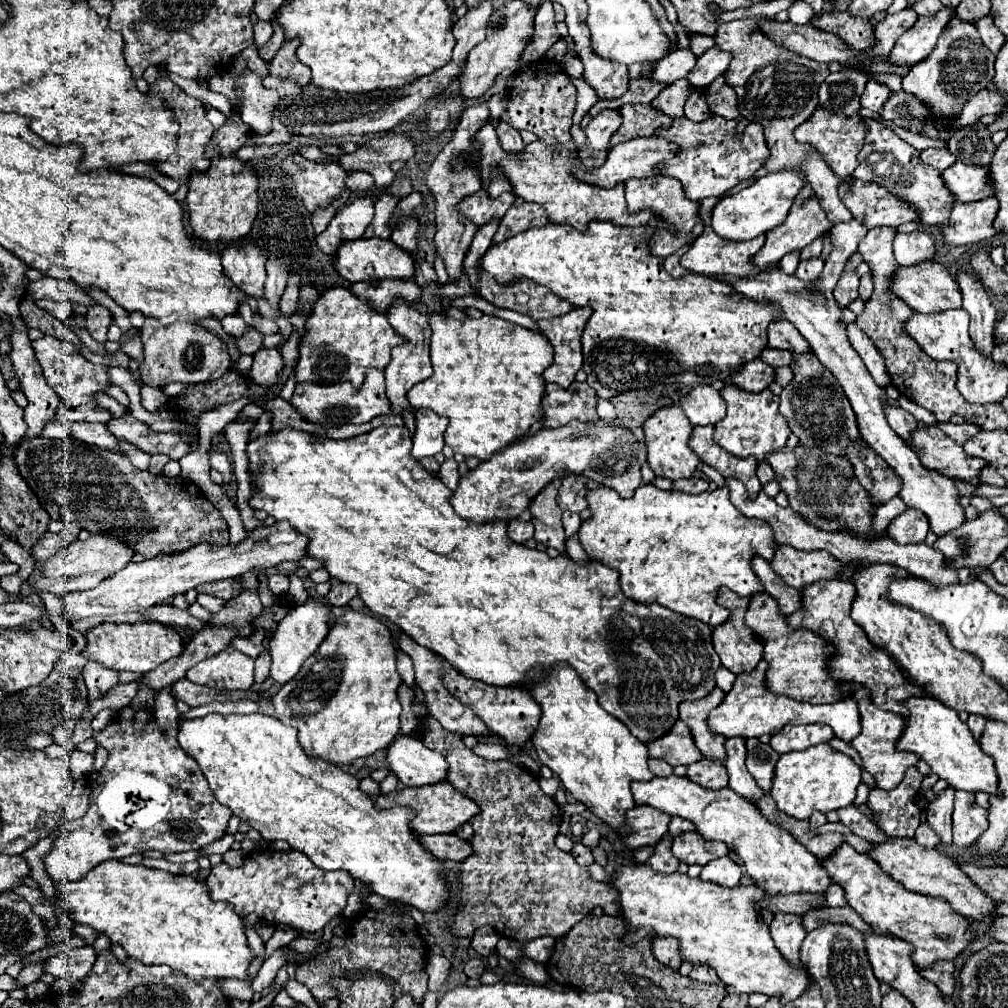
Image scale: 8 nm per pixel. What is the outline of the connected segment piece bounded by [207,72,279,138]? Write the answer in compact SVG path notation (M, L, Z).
M245 72L237 78L227 74L223 78L211 78L207 86L213 92L229 96L233 106L241 106L241 120L249 124L251 138L259 138L271 132L279 94L263 88L263 82L257 74Z

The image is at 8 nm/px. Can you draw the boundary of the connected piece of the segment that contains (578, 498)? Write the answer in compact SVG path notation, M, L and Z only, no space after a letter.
M567 474L561 482L559 488L559 496L557 496L557 504L561 506L561 510L569 510L569 512L581 512L587 508L585 502L585 490L587 488L597 488L601 486L595 480L585 478L583 474Z

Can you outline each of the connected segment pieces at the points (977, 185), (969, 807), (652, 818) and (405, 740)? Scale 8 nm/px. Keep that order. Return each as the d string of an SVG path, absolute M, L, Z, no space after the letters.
M955 162L947 170L943 170L941 176L945 188L955 196L955 200L975 202L991 196L989 190L985 190L985 170L989 170L989 166L967 166Z
M955 790L953 812L953 844L959 848L971 846L987 826L987 810L975 802L973 792Z
M635 806L625 814L625 826L631 830L621 836L623 844L631 850L653 846L667 834L667 824L671 816L653 806Z
M399 734L387 746L387 764L405 786L425 786L447 776L445 758L429 750L419 738L407 734Z

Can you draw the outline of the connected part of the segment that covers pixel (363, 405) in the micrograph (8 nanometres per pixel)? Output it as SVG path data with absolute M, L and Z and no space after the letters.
M369 370L361 390L353 390L347 382L333 386L317 386L317 384L297 384L291 404L311 422L333 422L333 424L363 424L379 414L391 414L391 404L385 396L385 380L381 370Z

